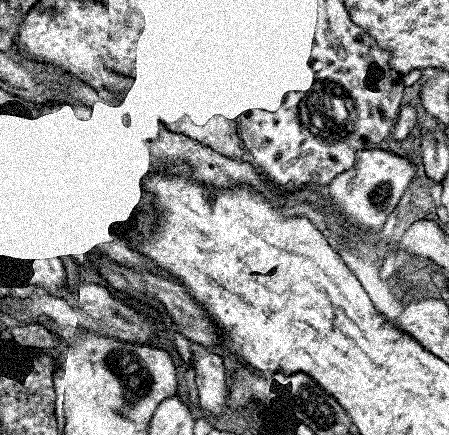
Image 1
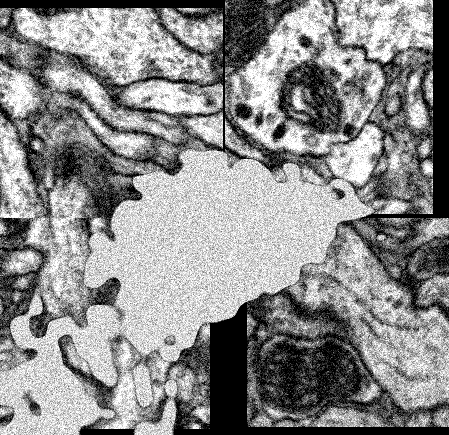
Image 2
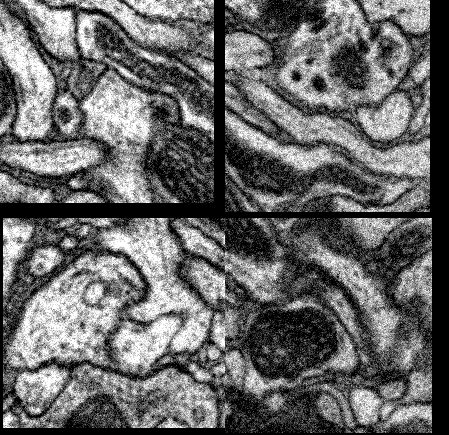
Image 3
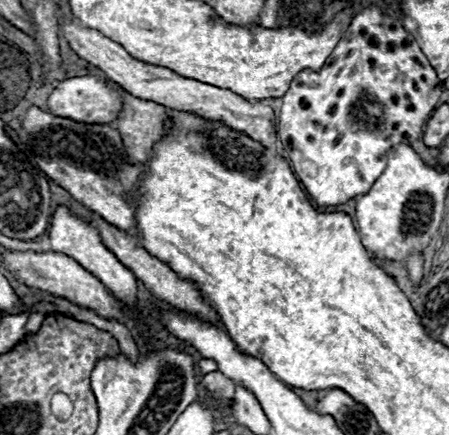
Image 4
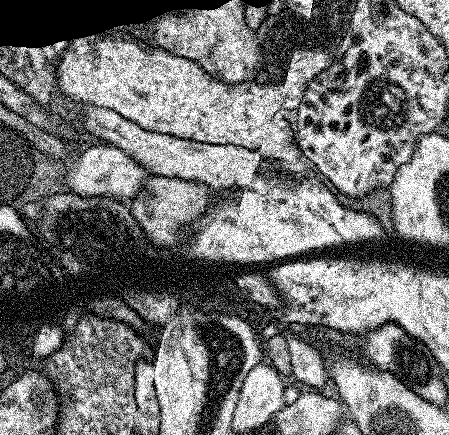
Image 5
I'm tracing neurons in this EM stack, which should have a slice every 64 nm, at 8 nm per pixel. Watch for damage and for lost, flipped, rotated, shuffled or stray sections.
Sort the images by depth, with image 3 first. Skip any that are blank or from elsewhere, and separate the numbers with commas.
3, 2, 1, 5, 4

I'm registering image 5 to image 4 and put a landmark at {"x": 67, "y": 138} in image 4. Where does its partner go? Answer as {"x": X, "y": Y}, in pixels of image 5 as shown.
{"x": 77, "y": 225}

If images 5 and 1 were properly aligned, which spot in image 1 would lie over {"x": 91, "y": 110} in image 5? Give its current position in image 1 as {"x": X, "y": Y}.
{"x": 47, "y": 68}

